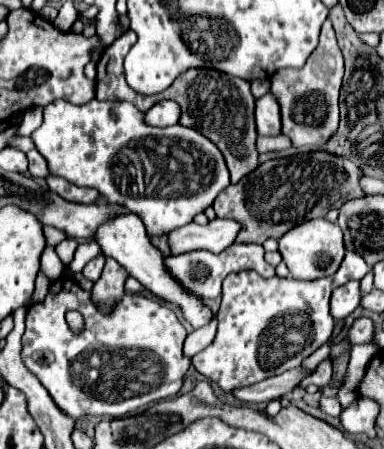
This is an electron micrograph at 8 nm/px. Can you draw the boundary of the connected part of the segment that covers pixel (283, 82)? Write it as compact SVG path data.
M326 20L320 34L318 48L310 54L310 60L298 70L278 70L272 76L272 94L282 106L282 132L292 140L294 146L318 146L338 130L338 96L344 76L342 52L336 44L332 22Z

